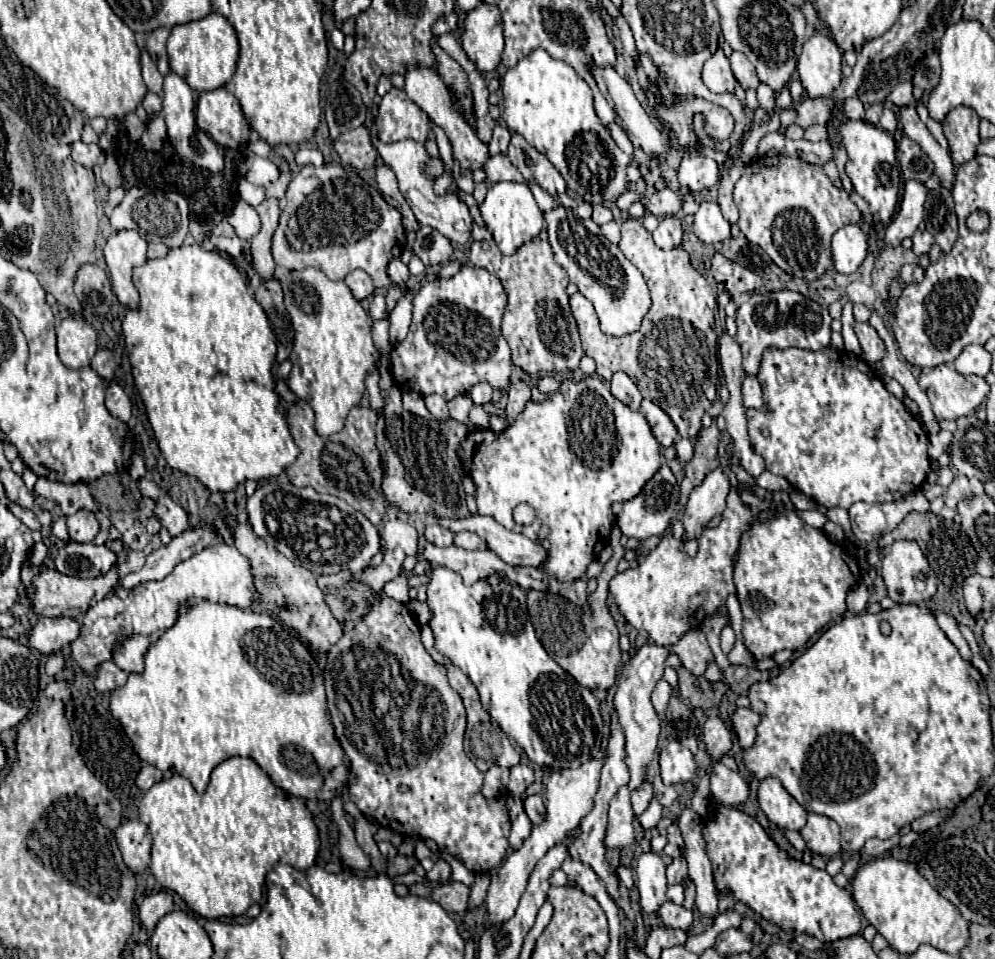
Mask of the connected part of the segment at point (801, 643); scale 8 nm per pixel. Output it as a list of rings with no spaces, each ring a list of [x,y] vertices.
[[[785,511],[771,521],[753,525],[743,533],[733,579],[743,611],[743,645],[749,649],[755,661],[773,657],[781,649],[803,649],[807,641],[823,627],[843,619],[847,591],[857,583],[841,547],[833,545],[823,531],[809,527],[793,511]]]

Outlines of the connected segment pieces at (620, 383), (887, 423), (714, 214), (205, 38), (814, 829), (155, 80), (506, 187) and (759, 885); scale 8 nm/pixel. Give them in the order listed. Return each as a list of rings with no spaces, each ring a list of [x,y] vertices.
[[[615,373],[613,379],[611,379],[611,393],[627,407],[631,407],[633,411],[639,411],[641,409],[641,393],[637,391],[635,383],[623,373]]]
[[[825,347],[821,351],[803,351],[803,349],[767,349],[761,361],[761,369],[757,375],[761,387],[763,387],[763,399],[765,399],[765,409],[747,409],[747,429],[751,437],[751,447],[755,453],[759,453],[765,459],[767,471],[785,477],[795,489],[805,493],[807,497],[815,499],[823,507],[843,507],[849,509],[857,501],[865,503],[883,503],[883,501],[895,501],[907,493],[913,493],[919,489],[927,477],[929,471],[929,457],[927,457],[927,433],[923,431],[921,423],[911,417],[911,413],[905,409],[905,405],[895,399],[883,385],[883,381],[875,375],[875,371],[861,359],[851,359],[843,351],[835,351],[831,347]]]
[[[705,201],[699,205],[695,213],[695,223],[693,223],[693,233],[703,241],[703,243],[723,243],[731,237],[729,233],[729,223],[723,219],[719,205],[713,201]]]
[[[209,13],[199,21],[177,25],[171,29],[167,41],[169,65],[173,73],[179,73],[195,91],[219,89],[235,73],[235,63],[239,57],[239,43],[233,25],[219,13]]]
[[[809,813],[807,823],[801,829],[801,837],[805,839],[807,849],[817,853],[817,855],[833,857],[835,853],[841,851],[839,825],[833,819],[825,817],[825,815]]]
[[[141,47],[141,69],[143,69],[143,81],[147,85],[147,91],[161,97],[163,95],[163,75],[159,73],[157,65],[153,63],[145,47]]]
[[[493,183],[491,189],[487,191],[485,201],[479,205],[479,209],[481,209],[487,229],[491,231],[491,235],[497,241],[503,255],[515,253],[515,249],[519,245],[523,245],[523,241],[537,237],[545,225],[543,213],[537,207],[529,185],[525,185],[525,183]]]
[[[717,805],[715,817],[703,823],[703,839],[707,841],[707,853],[713,863],[713,875],[717,889],[731,889],[733,899],[749,905],[755,913],[769,919],[771,923],[793,929],[795,933],[809,933],[817,937],[819,941],[835,941],[843,937],[857,935],[861,931],[861,915],[857,911],[855,901],[851,899],[851,893],[847,889],[841,889],[833,883],[831,875],[827,871],[815,869],[811,865],[805,865],[803,861],[789,859],[785,851],[781,851],[761,829],[761,825],[751,819],[749,815],[741,813],[739,809]]]

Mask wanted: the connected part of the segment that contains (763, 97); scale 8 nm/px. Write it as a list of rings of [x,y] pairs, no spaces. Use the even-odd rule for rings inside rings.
[[[761,83],[759,87],[757,87],[757,97],[759,97],[759,105],[771,115],[773,113],[773,101],[775,101],[775,91],[769,87],[769,85],[765,85],[765,83]]]

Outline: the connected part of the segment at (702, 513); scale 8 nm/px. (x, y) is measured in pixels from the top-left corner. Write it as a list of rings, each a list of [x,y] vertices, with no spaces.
[[[723,467],[713,469],[707,473],[701,485],[697,485],[687,501],[685,513],[683,513],[683,525],[685,525],[685,535],[683,539],[699,537],[705,525],[719,513],[723,513],[725,497],[731,489],[729,475],[725,473]]]

